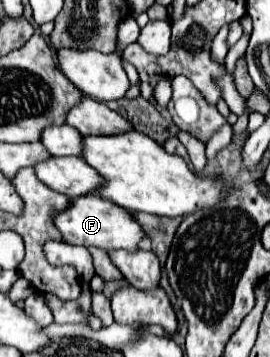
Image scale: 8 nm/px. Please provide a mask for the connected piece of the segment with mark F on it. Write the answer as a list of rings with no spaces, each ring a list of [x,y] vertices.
[[[81,196],[71,202],[67,210],[61,214],[55,214],[53,218],[55,226],[63,234],[65,242],[77,244],[77,246],[95,246],[105,252],[109,250],[139,250],[139,242],[147,236],[145,230],[137,224],[135,216],[129,210],[123,210],[121,206],[113,204],[111,200],[103,200],[101,196]]]

